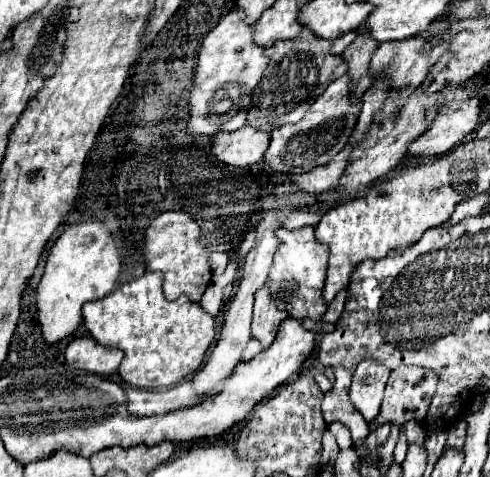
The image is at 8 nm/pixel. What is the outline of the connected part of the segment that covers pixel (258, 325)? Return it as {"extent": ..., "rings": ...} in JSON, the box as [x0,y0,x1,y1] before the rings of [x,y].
{"extent":[252,287,286,347],"rings":[[[262,287],[256,293],[254,301],[254,315],[252,315],[252,339],[260,341],[262,347],[270,347],[274,341],[274,335],[278,331],[278,325],[286,319],[286,311],[280,311],[276,307],[276,301],[270,297],[268,287]]]}

